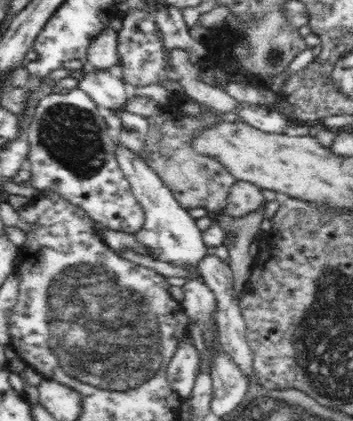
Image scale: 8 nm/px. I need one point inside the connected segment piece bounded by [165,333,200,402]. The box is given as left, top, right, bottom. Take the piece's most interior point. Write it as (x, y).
(181, 371)

